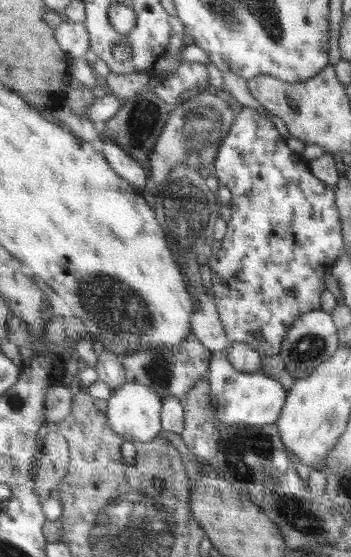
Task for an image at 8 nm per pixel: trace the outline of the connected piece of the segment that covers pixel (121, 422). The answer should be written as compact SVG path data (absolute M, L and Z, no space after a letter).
M125 383L115 389L107 403L108 422L117 435L124 436L125 441L131 441L138 446L146 446L147 442L155 441L161 431L159 413L161 413L161 399L151 391L151 388L139 383Z

